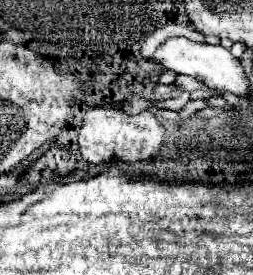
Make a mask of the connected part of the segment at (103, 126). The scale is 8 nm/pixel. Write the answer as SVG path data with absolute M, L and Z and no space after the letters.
M97 108L85 114L85 122L79 132L79 148L81 148L81 156L93 164L113 162L115 158L125 160L125 162L141 162L161 152L163 138L165 138L165 130L151 112L129 116L129 114L121 114L115 110L111 112L111 110Z

